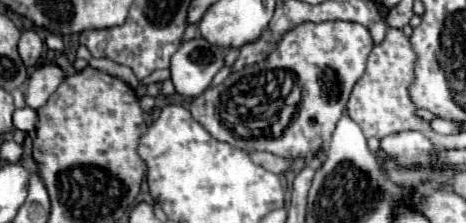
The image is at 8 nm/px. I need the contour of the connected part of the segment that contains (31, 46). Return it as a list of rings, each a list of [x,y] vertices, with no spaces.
[[[23,33],[19,41],[19,55],[27,67],[35,67],[43,51],[43,41],[37,37],[37,33]]]

